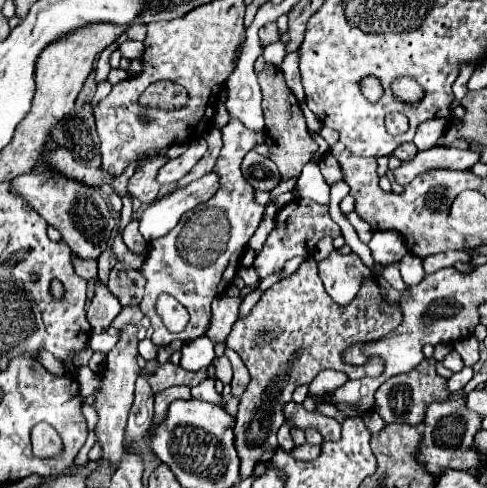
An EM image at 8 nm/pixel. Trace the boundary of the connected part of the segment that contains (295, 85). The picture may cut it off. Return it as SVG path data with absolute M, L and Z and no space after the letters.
M299 51L295 53L289 53L281 65L281 71L285 75L285 81L287 81L287 87L293 91L293 95L303 101L305 99L305 91L303 91L303 85L301 85L301 75L299 75L299 69L297 69L297 61L299 61Z

